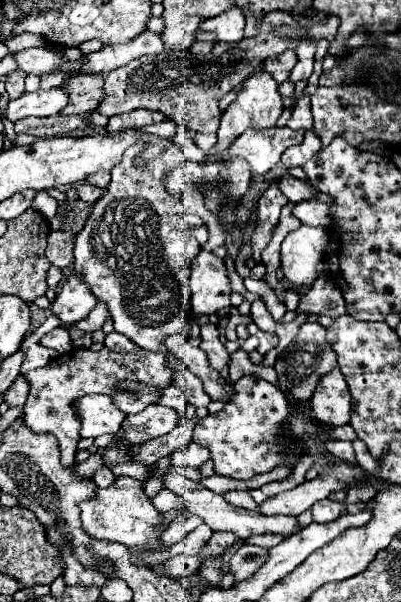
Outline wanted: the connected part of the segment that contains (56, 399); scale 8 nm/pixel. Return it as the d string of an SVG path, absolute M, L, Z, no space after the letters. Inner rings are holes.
M74 348L56 360L52 360L48 366L30 370L24 374L24 378L30 384L28 400L24 404L24 422L30 426L30 430L40 432L50 432L58 438L60 446L60 458L64 466L74 464L76 456L76 444L80 440L80 420L76 418L72 404L76 398L86 396L86 394L110 394L114 398L114 404L124 412L124 414L138 414L146 406L158 402L158 388L164 388L172 384L174 374L166 366L166 356L160 352L148 352L148 350L138 350L138 352L114 352L110 348L102 348L98 352L92 350L80 350ZM120 380L138 380L144 382L148 388L142 390L130 390L130 392L116 392L114 386Z

